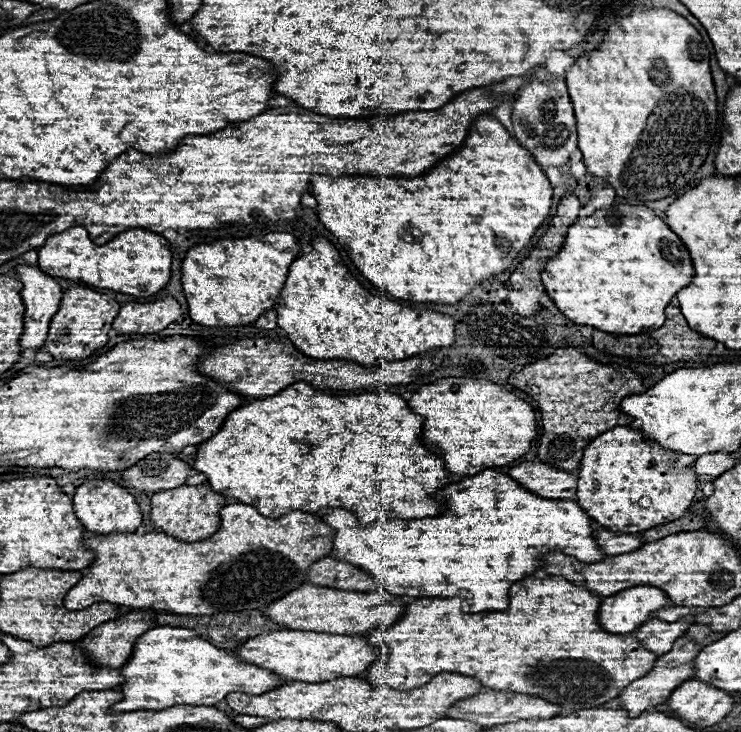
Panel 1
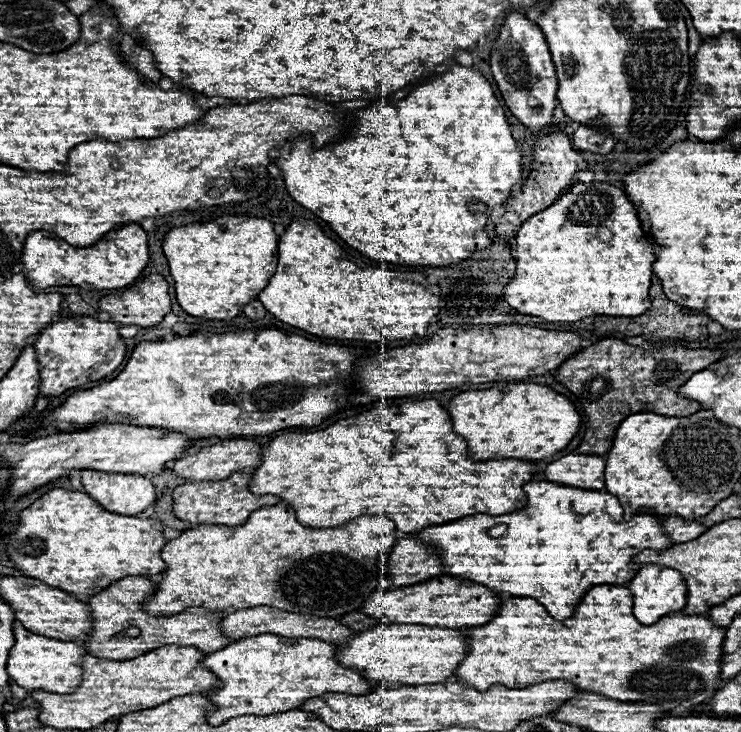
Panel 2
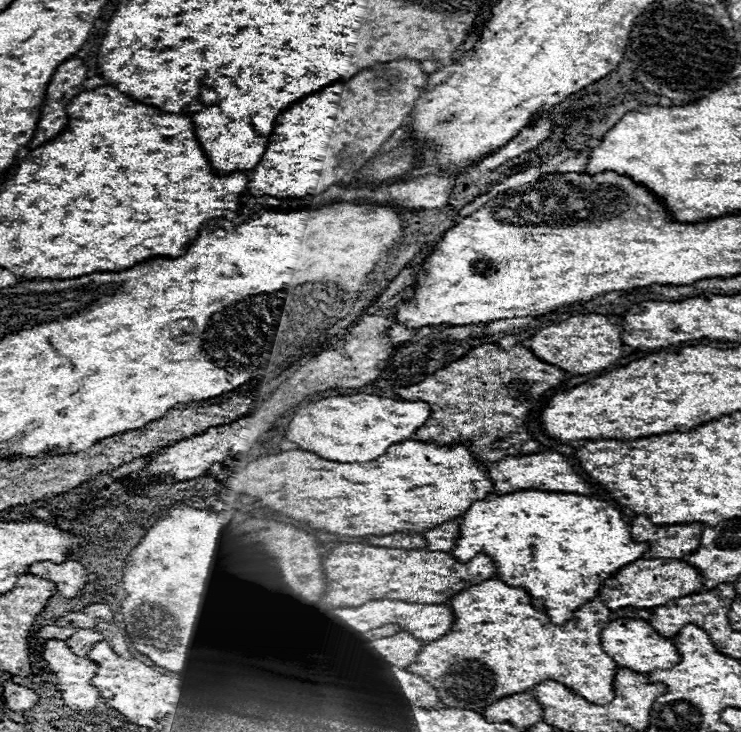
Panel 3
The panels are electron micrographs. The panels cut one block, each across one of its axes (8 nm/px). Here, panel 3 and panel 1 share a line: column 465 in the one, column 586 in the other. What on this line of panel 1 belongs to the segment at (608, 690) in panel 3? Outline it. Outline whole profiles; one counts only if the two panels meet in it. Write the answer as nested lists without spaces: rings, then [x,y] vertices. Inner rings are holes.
[[[528,576],[514,582],[510,586],[510,606],[504,612],[464,614],[456,606],[456,600],[420,598],[406,604],[398,622],[380,626],[378,630],[364,636],[376,650],[382,648],[382,644],[388,648],[388,654],[378,656],[372,668],[364,672],[364,680],[370,684],[388,684],[396,690],[412,690],[424,686],[428,676],[432,678],[440,672],[456,672],[476,678],[484,688],[490,690],[544,698],[552,704],[558,704],[562,714],[596,708],[616,698],[632,680],[648,674],[656,660],[656,656],[644,650],[636,638],[608,634],[598,626],[600,602],[602,598],[598,594],[570,584],[560,576]]]

